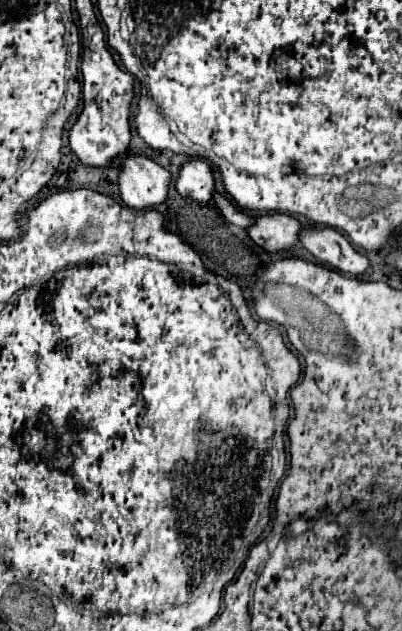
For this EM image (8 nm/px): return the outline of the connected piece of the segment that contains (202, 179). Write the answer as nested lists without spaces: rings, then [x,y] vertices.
[[[186,161],[180,167],[178,179],[174,181],[176,191],[182,197],[190,197],[194,201],[208,203],[214,193],[214,179],[208,163],[204,161]]]

